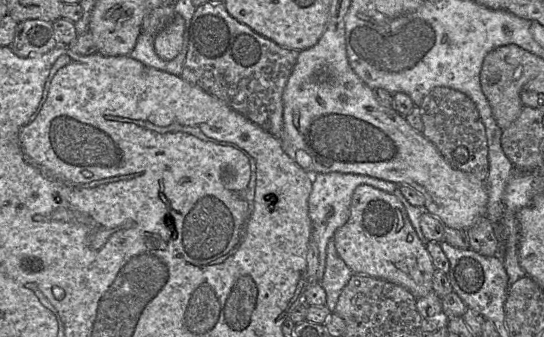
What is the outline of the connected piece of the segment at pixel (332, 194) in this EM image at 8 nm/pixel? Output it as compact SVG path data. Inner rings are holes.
M331 172L331 173L316 173L312 174L313 184L312 191L310 193L308 199L308 212L309 217L312 223L312 240L316 244L318 249L318 269L316 273L316 282L318 280L321 281L326 265L326 250L327 244L329 240L331 240L338 228L343 226L349 219L350 216L350 206L351 200L354 190L362 184L370 185L374 188L380 189L387 193L394 194L398 200L403 204L410 222L414 227L416 234L419 240L426 245L429 240L427 240L421 230L420 227L420 217L424 210L419 207L415 207L411 205L408 200L404 197L404 195L399 190L399 185L378 179L375 177L367 176L367 175L358 175L352 173L339 173L339 172Z

